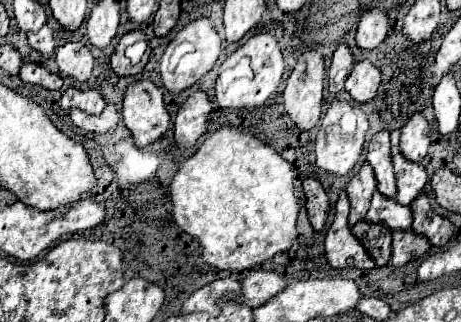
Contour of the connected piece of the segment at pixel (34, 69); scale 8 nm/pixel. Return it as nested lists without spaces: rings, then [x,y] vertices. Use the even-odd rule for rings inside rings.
[[[37,62],[23,64],[19,76],[23,82],[39,84],[39,86],[49,88],[49,90],[59,90],[63,86],[63,78],[59,74],[51,74],[43,64],[37,64]]]

